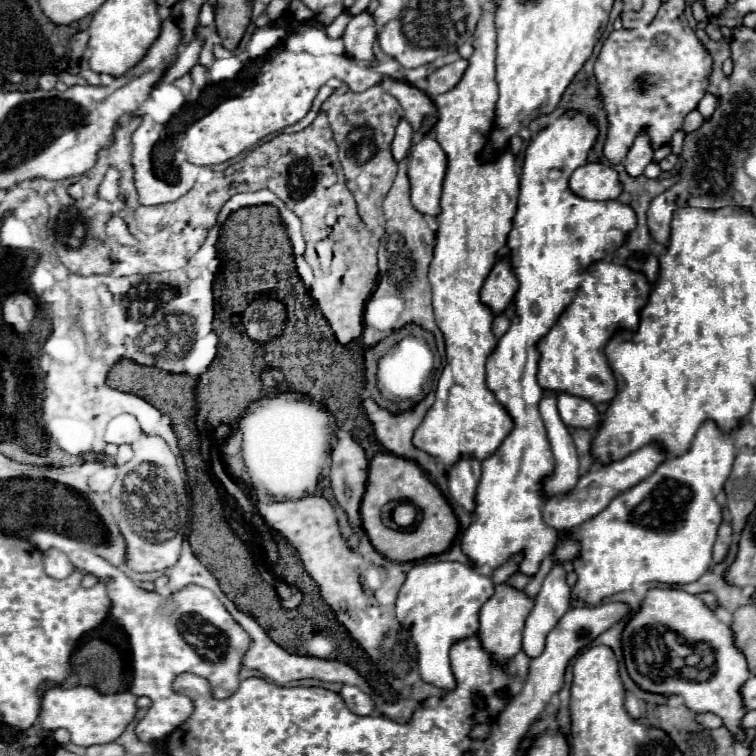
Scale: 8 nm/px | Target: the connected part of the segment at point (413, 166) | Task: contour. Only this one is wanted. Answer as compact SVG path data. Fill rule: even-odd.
M422 136L408 150L410 198L418 212L438 216L440 192L446 174L446 154L432 136Z

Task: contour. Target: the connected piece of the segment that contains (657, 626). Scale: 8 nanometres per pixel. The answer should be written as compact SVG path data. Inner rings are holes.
M652 588L646 592L640 610L626 622L622 630L622 652L628 676L636 682L636 686L644 692L672 696L678 694L684 698L686 706L700 714L710 710L718 714L726 728L732 732L734 740L742 740L744 732L740 728L740 718L744 716L744 704L740 700L740 684L748 680L750 672L744 664L744 656L732 648L732 630L730 626L722 624L706 604L684 590L676 588Z

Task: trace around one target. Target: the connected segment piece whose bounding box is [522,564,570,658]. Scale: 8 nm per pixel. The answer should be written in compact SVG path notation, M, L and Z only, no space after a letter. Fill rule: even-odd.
M560 564L552 568L546 576L542 590L538 592L534 606L524 622L522 650L528 658L536 658L544 650L544 640L548 632L558 624L558 620L570 608L570 586L566 584L566 572Z

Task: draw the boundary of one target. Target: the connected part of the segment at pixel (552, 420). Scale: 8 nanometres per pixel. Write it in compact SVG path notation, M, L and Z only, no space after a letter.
M546 394L542 398L540 414L544 418L544 426L556 460L556 472L544 482L544 494L552 496L556 492L568 492L568 488L574 488L578 480L578 458L576 458L572 436L556 412L554 394Z

